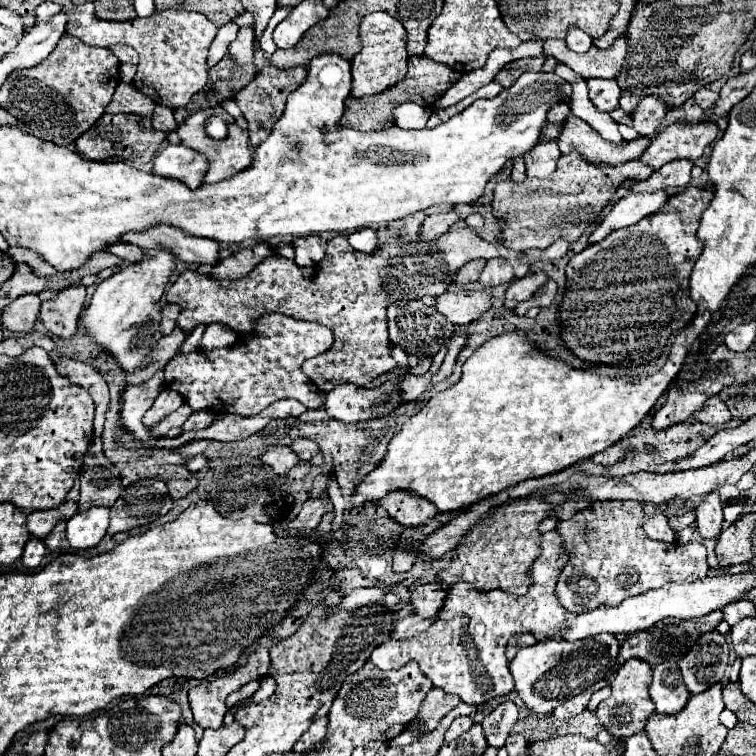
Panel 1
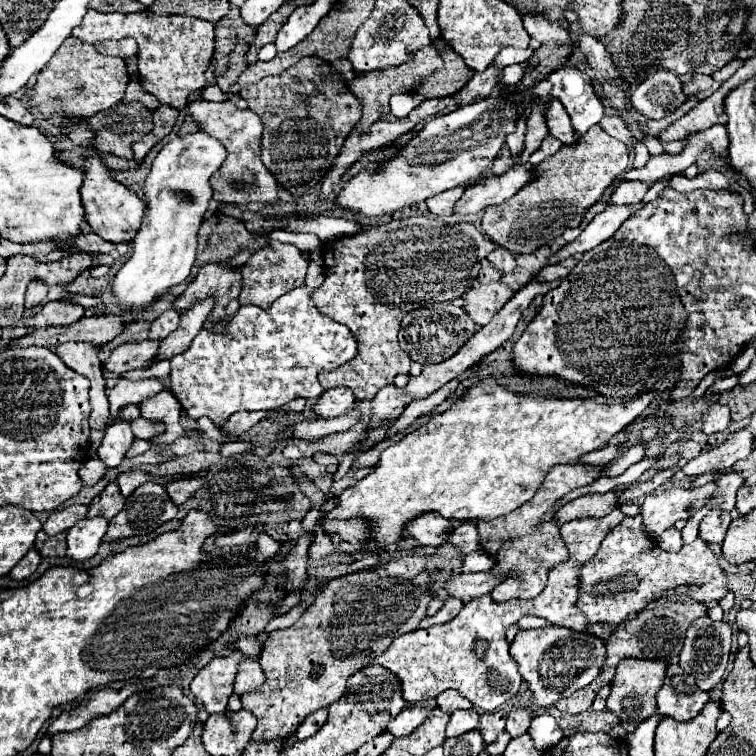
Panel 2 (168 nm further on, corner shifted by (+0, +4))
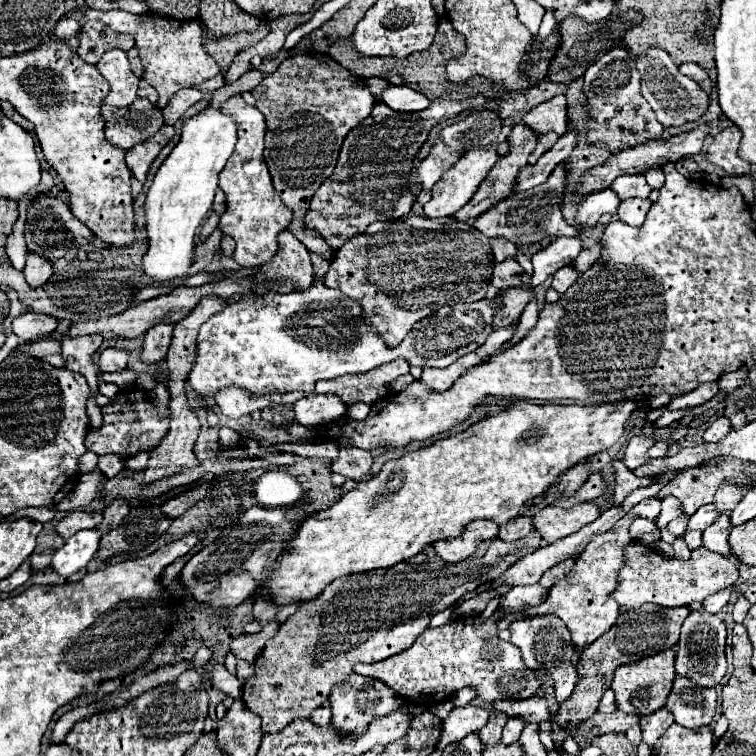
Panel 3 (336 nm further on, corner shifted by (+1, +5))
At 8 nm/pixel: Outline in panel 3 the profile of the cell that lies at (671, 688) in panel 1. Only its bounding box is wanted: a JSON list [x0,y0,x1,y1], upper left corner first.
[666,676,716,730]

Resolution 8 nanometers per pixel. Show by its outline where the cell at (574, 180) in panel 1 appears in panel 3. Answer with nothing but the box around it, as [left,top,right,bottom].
[474,164,580,246]

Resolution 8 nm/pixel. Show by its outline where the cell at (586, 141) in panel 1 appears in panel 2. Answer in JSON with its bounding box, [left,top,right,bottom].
[547,99,577,143]

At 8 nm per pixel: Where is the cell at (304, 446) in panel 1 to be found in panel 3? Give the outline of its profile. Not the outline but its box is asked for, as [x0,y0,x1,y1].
[332,446,374,480]

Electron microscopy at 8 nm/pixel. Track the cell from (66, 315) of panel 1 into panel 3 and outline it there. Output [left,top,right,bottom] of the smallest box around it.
[12,312,56,342]

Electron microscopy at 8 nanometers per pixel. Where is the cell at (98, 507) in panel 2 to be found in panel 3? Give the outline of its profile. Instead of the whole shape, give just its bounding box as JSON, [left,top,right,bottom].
[100,500,130,534]

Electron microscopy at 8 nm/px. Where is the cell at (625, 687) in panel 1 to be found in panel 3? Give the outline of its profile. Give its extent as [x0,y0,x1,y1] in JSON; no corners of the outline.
[612,650,674,716]

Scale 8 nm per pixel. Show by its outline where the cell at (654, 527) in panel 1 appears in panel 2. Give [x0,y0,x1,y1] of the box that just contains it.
[657,527,683,551]

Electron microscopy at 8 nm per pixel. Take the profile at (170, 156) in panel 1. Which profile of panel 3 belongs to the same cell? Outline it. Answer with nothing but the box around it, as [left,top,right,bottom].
[142,106,236,284]

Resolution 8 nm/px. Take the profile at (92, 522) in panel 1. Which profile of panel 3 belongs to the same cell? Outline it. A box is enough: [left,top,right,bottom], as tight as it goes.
[52,530,100,578]

